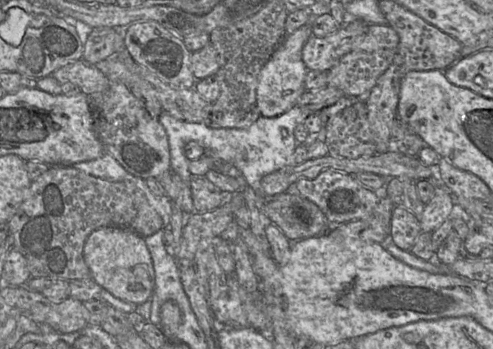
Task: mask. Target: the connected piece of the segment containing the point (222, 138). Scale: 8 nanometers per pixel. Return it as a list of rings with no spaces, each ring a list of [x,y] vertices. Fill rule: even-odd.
[[[298,106],[277,117],[260,116],[247,128],[211,128],[204,123],[190,123],[181,121],[163,111],[159,116],[159,122],[168,136],[170,148],[170,170],[177,174],[183,181],[183,189],[179,196],[178,209],[186,215],[194,212],[192,193],[189,187],[190,178],[189,160],[184,154],[184,147],[190,141],[200,143],[210,157],[217,160],[218,164],[231,165],[237,168],[246,186],[250,187],[258,195],[261,180],[264,176],[282,169],[288,165],[294,165],[294,151],[298,144],[294,132],[295,128],[304,123],[305,119],[314,111],[305,110]]]

